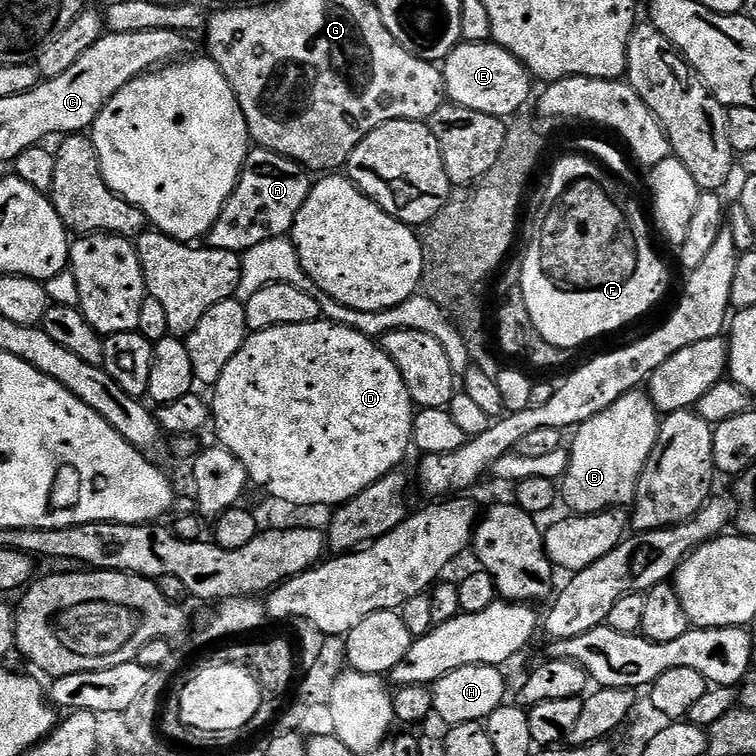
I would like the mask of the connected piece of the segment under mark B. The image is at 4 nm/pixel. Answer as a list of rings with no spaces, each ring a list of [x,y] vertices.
[[[637,390],[627,392],[614,406],[579,425],[570,443],[568,469],[562,477],[562,504],[582,516],[631,505],[642,470],[656,445],[661,419],[647,391]]]

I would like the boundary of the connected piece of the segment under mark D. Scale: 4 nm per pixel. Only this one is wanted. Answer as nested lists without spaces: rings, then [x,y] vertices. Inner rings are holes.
[[[323,318],[305,324],[295,324],[294,326],[274,326],[261,332],[253,332],[248,337],[248,341],[230,358],[226,370],[222,370],[222,378],[211,389],[210,395],[210,420],[216,424],[216,436],[219,443],[242,466],[246,466],[248,479],[253,485],[265,488],[276,500],[281,500],[284,504],[332,504],[339,506],[350,498],[362,494],[374,482],[378,482],[386,474],[397,471],[404,460],[404,455],[412,448],[412,423],[416,417],[417,409],[410,398],[410,390],[406,390],[406,382],[402,382],[402,374],[398,366],[386,354],[386,350],[375,339],[360,333],[356,329],[347,328],[345,325],[335,324],[334,321]]]

